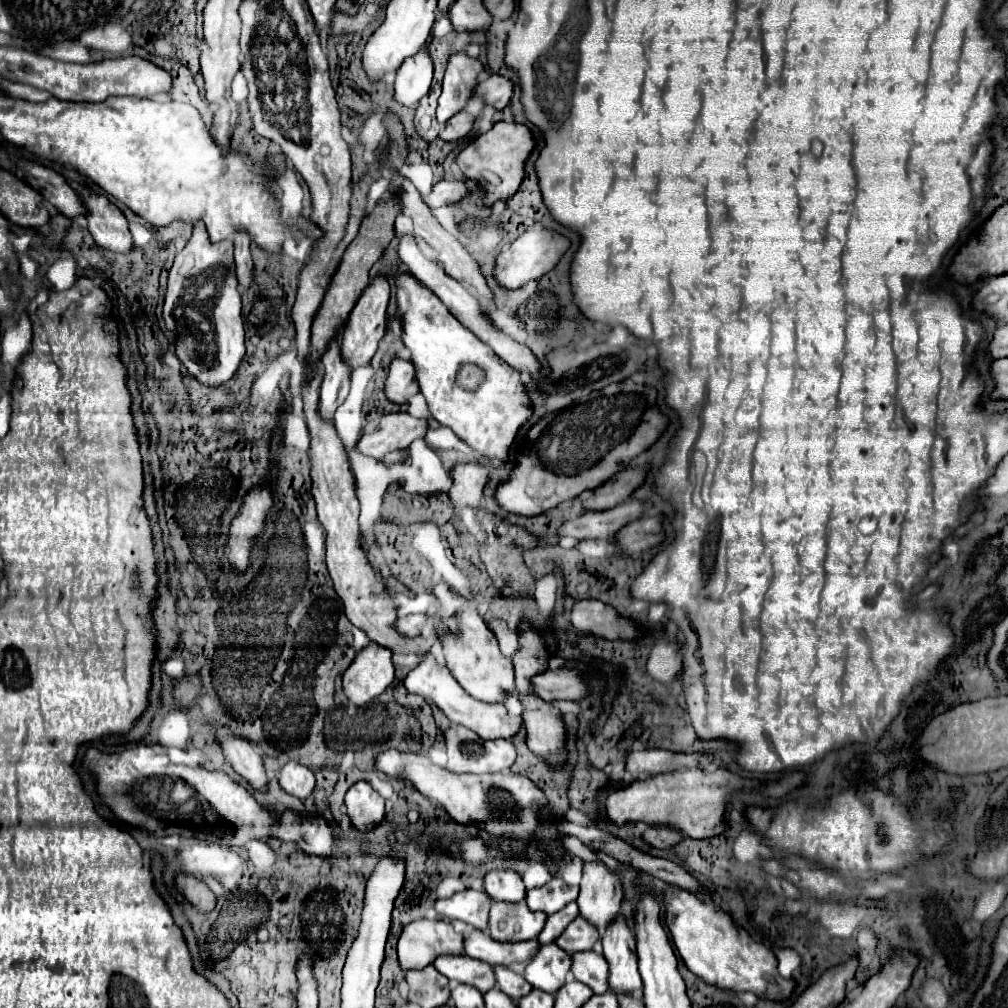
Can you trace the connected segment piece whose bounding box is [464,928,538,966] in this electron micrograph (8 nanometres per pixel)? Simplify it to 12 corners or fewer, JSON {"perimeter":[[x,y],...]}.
{"perimeter":[[470,930],[464,952],[492,966],[526,962],[538,942],[502,944],[484,930]]}

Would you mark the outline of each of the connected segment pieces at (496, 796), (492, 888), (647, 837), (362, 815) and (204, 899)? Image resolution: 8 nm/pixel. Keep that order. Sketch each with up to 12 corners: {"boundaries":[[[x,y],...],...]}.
{"boundaries":[[[394,748],[376,768],[456,822],[528,842],[548,802],[526,776],[454,774]],[[492,870],[484,890],[492,900],[522,902],[524,882],[514,870]],[[646,828],[642,840],[670,850],[682,840],[672,828]],[[356,782],[344,800],[352,824],[360,830],[386,816],[384,798]],[[178,874],[174,886],[200,914],[218,898],[204,880]]]}

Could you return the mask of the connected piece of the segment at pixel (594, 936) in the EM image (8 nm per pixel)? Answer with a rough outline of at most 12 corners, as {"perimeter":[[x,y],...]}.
{"perimeter":[[576,916],[556,944],[568,954],[590,950],[598,930]]}

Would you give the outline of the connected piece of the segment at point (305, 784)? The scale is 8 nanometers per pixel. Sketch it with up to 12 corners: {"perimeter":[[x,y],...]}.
{"perimeter":[[290,760],[280,770],[280,786],[306,800],[314,790],[314,774]]}

